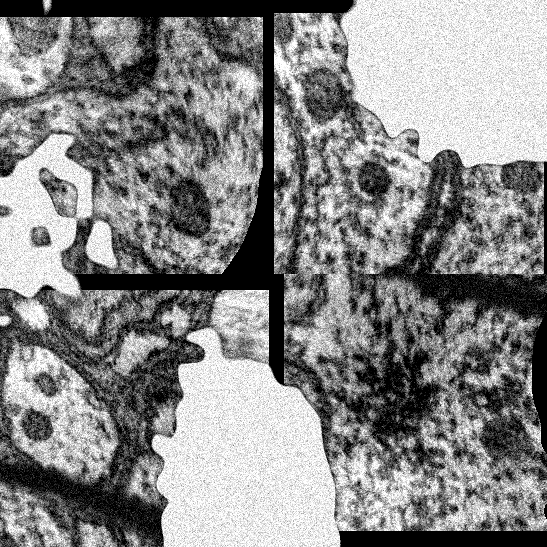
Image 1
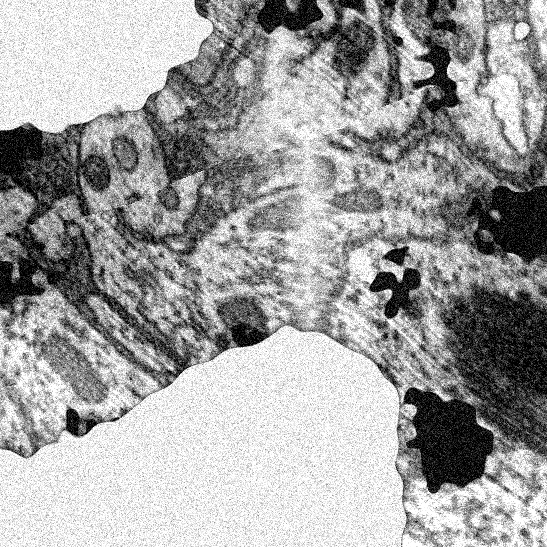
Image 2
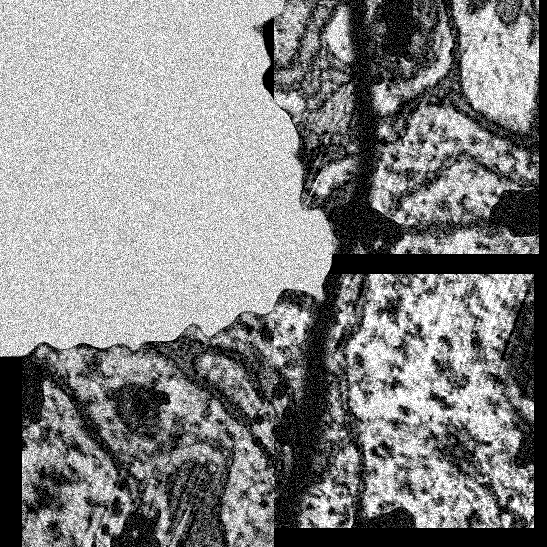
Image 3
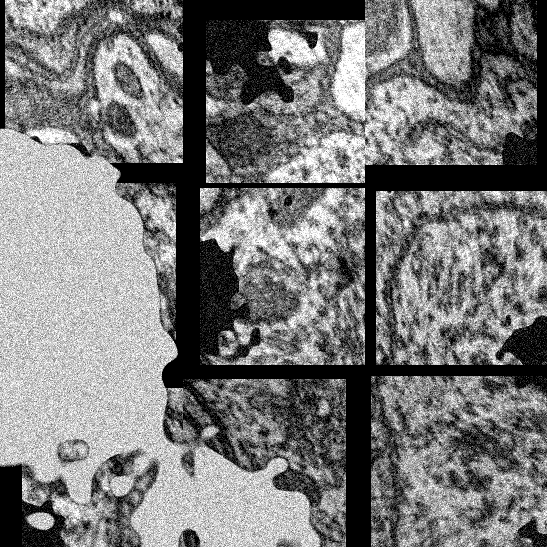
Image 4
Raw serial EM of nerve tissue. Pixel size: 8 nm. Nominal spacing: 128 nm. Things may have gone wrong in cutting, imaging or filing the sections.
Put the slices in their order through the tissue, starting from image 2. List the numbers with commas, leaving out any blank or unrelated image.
2, 3, 4, 1

